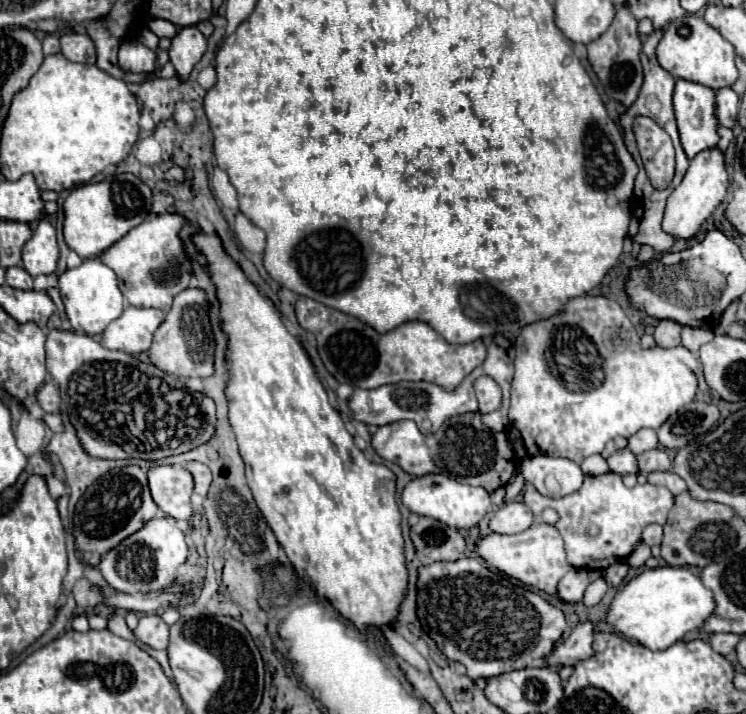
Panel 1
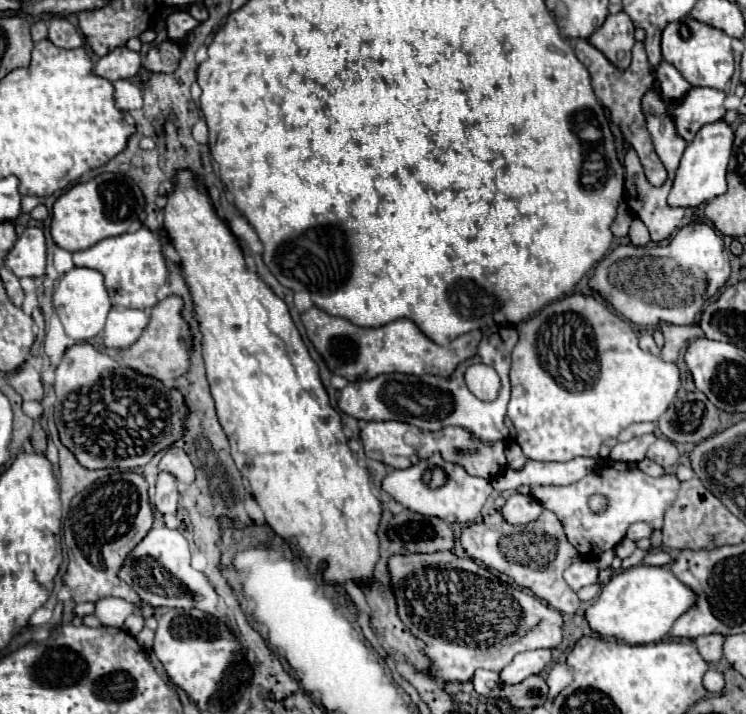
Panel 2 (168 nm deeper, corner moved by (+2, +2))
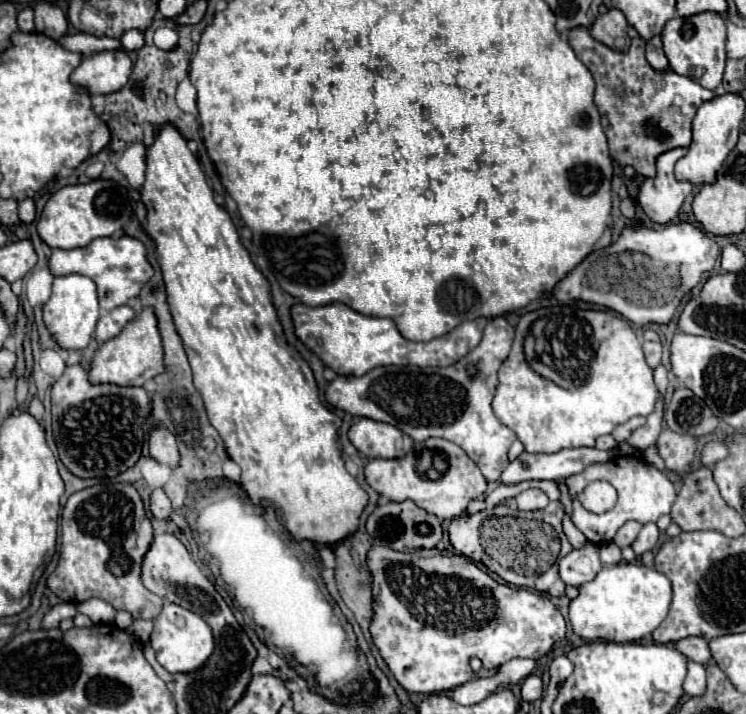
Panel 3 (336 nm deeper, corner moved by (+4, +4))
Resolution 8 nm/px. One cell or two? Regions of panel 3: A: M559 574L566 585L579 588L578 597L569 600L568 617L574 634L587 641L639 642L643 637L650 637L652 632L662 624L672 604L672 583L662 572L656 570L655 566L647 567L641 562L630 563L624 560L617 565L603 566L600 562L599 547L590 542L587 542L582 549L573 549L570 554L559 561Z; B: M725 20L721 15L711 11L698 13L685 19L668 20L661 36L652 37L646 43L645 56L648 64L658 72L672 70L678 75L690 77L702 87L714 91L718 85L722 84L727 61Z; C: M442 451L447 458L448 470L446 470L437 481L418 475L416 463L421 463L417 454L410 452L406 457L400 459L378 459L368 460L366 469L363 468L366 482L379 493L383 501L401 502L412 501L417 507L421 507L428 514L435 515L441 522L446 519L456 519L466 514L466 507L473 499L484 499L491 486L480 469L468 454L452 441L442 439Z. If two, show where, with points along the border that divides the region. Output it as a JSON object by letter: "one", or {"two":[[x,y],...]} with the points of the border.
{"A":{"two":[[603,566],[591,580],[584,582],[579,588]]},"B":{"two":[[661,36],[662,50],[670,69]]},"C":"one"}

